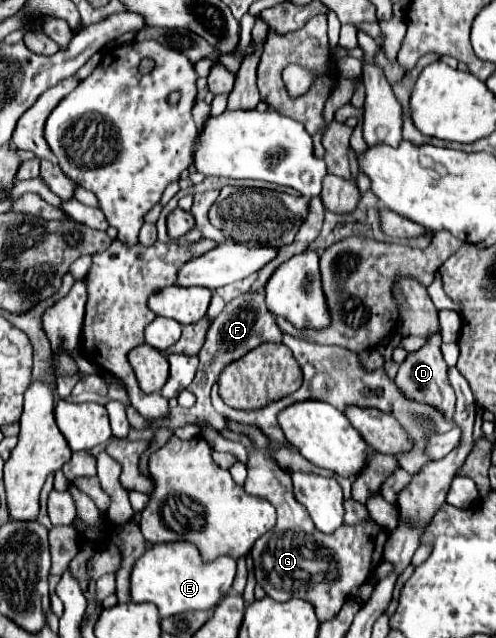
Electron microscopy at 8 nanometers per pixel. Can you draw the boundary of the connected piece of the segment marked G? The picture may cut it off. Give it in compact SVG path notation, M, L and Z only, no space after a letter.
M227 421L227 429L249 437L253 443L253 451L249 451L247 459L249 475L243 485L245 491L249 495L267 499L277 509L277 525L259 537L251 551L257 583L275 601L289 601L299 597L315 605L319 621L333 619L341 605L349 599L351 589L361 587L381 563L389 537L387 531L371 517L367 517L357 525L343 523L339 529L335 529L335 533L319 533L307 509L303 509L303 505L299 505L293 495L291 473L283 469L275 459L275 453L283 447L291 451L297 449L291 443L275 445L275 441L267 441L267 435L259 433L259 429L251 429L251 425L237 425L237 421Z

